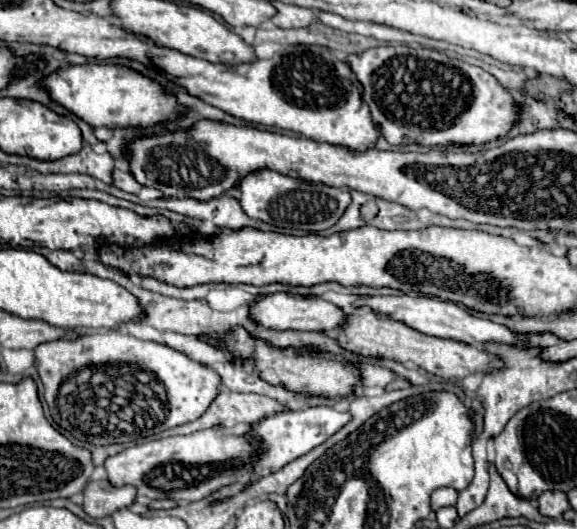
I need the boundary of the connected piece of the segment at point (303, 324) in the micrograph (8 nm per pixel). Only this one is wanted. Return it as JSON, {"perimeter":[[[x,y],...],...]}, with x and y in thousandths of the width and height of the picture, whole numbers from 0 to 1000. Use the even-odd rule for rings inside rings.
{"perimeter":[[[466,556],[435,578],[435,601],[473,624],[549,624],[549,628],[584,628],[598,616],[598,590],[581,575],[553,560],[508,560],[508,556]]]}

